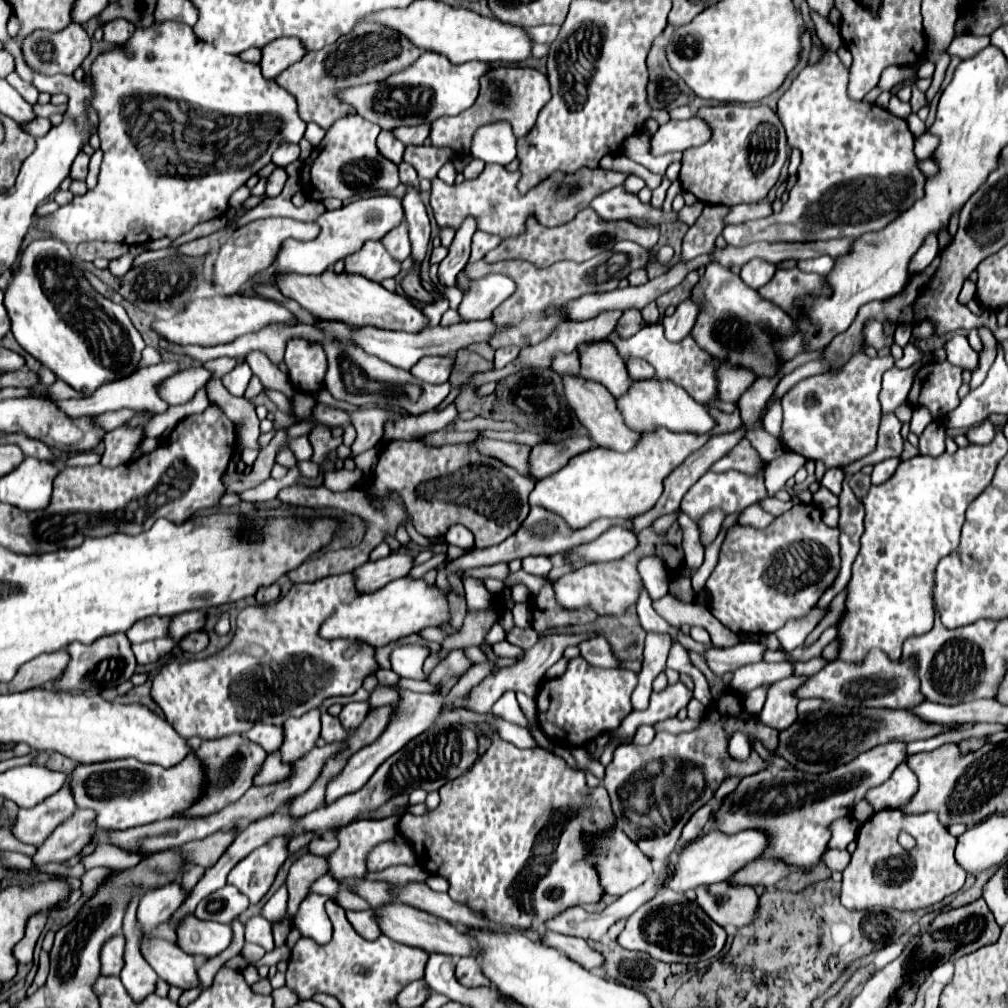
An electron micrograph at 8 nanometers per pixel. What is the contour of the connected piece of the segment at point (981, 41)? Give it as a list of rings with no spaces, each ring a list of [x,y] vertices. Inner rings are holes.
[[[963,34],[963,36],[955,36],[953,42],[949,44],[947,52],[949,54],[957,54],[959,58],[965,56],[973,56],[979,50],[983,50],[985,46],[989,46],[989,36],[973,36],[973,34]]]

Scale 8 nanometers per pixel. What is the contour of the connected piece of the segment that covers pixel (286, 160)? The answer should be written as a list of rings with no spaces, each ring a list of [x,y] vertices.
[[[281,144],[281,148],[277,148],[277,152],[273,154],[273,162],[281,168],[295,162],[297,158],[299,158],[299,146],[295,144]]]

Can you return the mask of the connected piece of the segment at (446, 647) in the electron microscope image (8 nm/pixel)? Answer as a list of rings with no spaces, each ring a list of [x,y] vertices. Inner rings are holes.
[[[497,596],[493,612],[477,612],[477,616],[473,616],[473,612],[469,612],[465,622],[463,622],[461,632],[457,632],[451,638],[445,638],[443,644],[441,644],[441,650],[431,654],[425,660],[425,666],[423,666],[425,678],[429,678],[429,674],[439,666],[439,662],[445,660],[449,656],[449,652],[453,652],[457,646],[459,648],[463,648],[463,646],[481,646],[483,636],[485,636],[485,628],[489,628],[489,624],[493,624],[493,620],[497,620],[499,610],[501,610],[501,602],[499,602],[499,596]]]

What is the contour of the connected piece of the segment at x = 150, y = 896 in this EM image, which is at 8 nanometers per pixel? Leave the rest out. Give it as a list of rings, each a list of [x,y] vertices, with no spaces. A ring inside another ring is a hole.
[[[169,884],[169,888],[157,888],[157,892],[147,892],[137,908],[137,922],[143,936],[149,938],[159,924],[167,922],[181,906],[185,896],[187,894],[179,888],[179,884]]]

